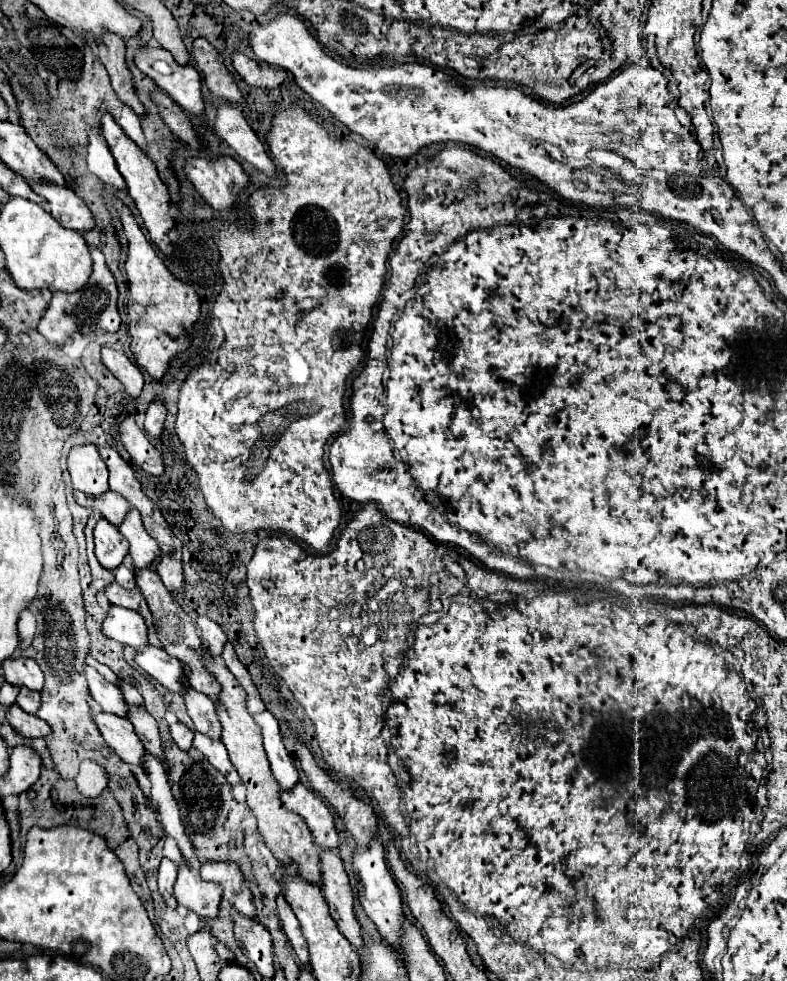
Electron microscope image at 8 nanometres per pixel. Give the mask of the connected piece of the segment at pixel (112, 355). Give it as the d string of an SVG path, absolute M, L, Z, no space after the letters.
M104 348L102 350L102 362L104 366L122 382L124 390L132 396L132 398L138 398L140 392L142 392L142 386L144 386L144 376L140 372L140 368L136 364L132 364L124 352L116 352L116 350L110 350L110 348Z

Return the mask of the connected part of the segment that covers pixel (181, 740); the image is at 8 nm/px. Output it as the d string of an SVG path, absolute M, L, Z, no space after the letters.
M180 722L170 724L170 734L172 734L174 742L180 746L180 750L190 750L192 740L194 740L194 732L188 726L184 726Z

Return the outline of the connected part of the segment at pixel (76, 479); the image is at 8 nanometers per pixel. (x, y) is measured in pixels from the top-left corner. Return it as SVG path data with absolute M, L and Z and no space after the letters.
M76 446L68 454L68 472L72 486L88 496L100 496L108 490L108 470L98 454L98 446Z

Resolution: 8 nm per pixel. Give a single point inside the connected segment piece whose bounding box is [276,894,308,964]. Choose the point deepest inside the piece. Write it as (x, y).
(290, 923)

